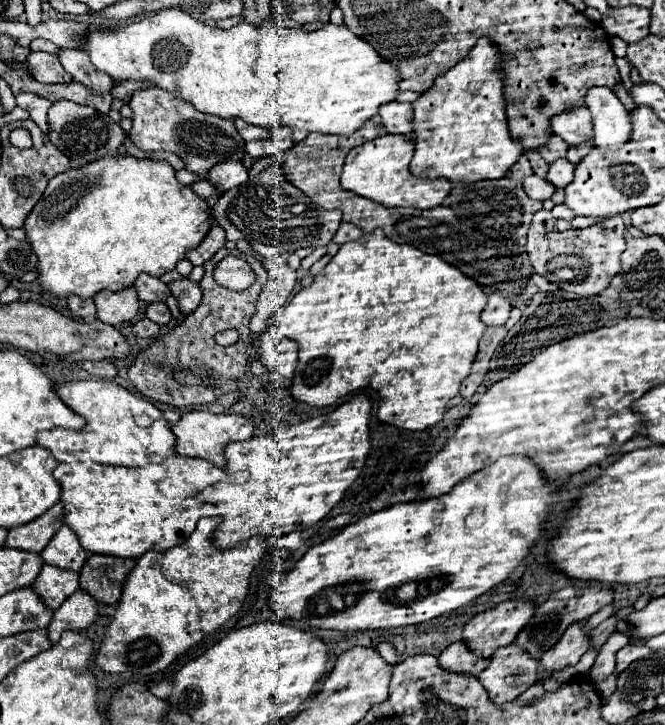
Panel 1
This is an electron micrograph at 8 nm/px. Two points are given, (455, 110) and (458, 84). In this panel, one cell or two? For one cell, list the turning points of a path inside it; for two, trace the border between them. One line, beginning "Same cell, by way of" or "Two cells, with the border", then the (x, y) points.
Same cell, by way of (451, 102)

